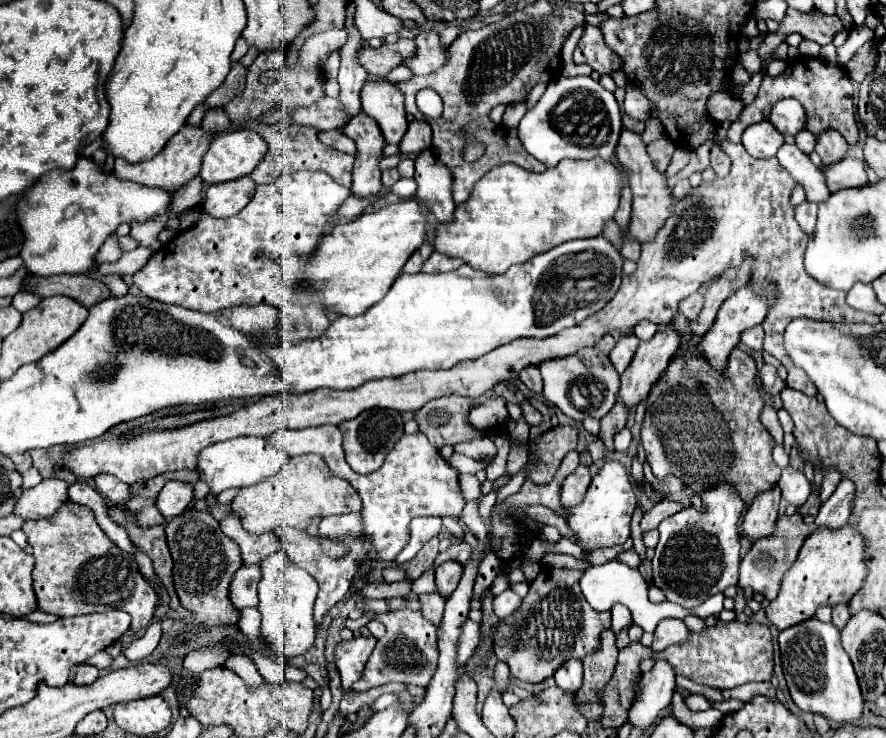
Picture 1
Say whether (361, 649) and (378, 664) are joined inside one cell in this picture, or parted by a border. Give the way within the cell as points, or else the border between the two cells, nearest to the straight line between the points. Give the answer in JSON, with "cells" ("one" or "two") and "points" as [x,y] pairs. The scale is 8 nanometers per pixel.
{"cells":"two","points":[[354,691],[353,684],[356,684],[357,680],[360,680],[361,676],[363,676],[365,666],[375,649],[377,639]]}

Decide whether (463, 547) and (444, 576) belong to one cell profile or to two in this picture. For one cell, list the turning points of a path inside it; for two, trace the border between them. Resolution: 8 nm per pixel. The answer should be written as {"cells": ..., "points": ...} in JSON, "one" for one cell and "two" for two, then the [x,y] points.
{"cells":"two","points":[[435,567],[439,567],[441,566],[441,564],[444,564],[445,562],[452,561],[454,563],[464,565]]}

